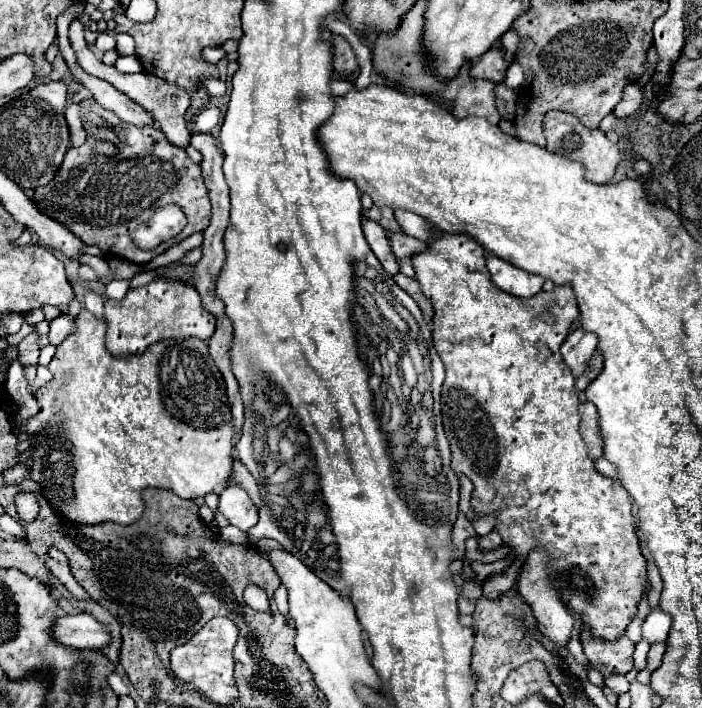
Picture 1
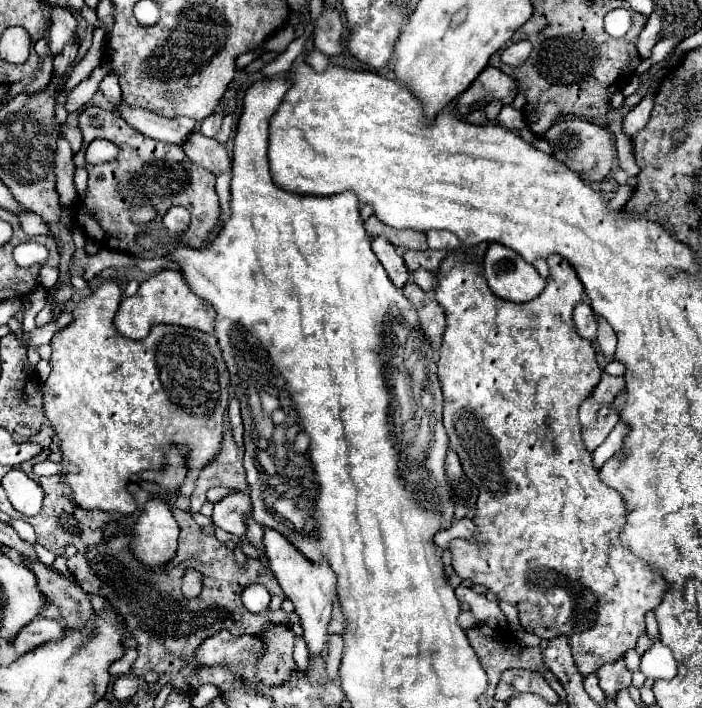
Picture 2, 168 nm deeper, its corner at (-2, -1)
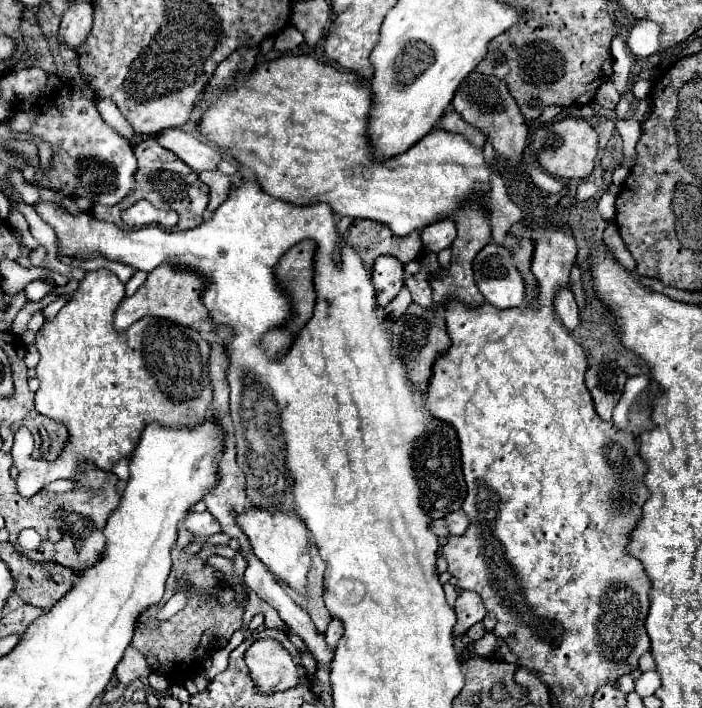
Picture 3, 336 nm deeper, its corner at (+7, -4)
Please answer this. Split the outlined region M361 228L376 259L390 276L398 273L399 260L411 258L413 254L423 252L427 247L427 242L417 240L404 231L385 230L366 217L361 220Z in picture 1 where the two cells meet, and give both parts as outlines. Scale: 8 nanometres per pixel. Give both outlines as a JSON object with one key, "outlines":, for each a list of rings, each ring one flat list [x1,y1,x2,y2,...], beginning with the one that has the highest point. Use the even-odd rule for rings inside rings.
{"outlines":[[[363,217,361,220,361,228,363,230,366,242,370,245,372,252,376,255,380,265,384,271,390,276,394,276,399,271,399,259,393,253,390,247,385,228,379,226,378,223]],[[385,230,385,233,396,259,411,258,413,254,423,252,427,247,427,242,417,240,404,231]]]}

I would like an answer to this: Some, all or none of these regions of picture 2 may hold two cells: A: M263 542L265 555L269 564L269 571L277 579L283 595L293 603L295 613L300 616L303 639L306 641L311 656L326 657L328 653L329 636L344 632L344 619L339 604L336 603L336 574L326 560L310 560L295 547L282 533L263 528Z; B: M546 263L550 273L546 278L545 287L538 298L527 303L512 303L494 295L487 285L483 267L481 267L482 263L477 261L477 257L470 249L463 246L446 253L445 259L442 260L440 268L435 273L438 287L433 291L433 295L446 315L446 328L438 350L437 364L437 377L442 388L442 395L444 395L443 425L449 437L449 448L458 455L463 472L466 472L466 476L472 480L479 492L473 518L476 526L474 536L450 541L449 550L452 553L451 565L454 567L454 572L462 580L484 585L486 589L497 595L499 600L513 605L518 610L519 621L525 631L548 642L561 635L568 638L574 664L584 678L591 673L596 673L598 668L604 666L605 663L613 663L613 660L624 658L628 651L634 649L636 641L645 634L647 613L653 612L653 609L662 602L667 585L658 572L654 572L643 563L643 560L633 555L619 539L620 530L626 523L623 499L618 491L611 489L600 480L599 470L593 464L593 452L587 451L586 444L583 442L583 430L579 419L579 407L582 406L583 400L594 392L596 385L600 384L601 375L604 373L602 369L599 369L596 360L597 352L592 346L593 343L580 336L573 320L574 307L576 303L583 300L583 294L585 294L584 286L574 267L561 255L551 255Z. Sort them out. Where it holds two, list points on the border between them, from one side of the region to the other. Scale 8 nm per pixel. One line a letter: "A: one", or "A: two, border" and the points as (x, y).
A: two, border (335, 602), (332, 605), (332, 613), (327, 626), (329, 635)
B: one

